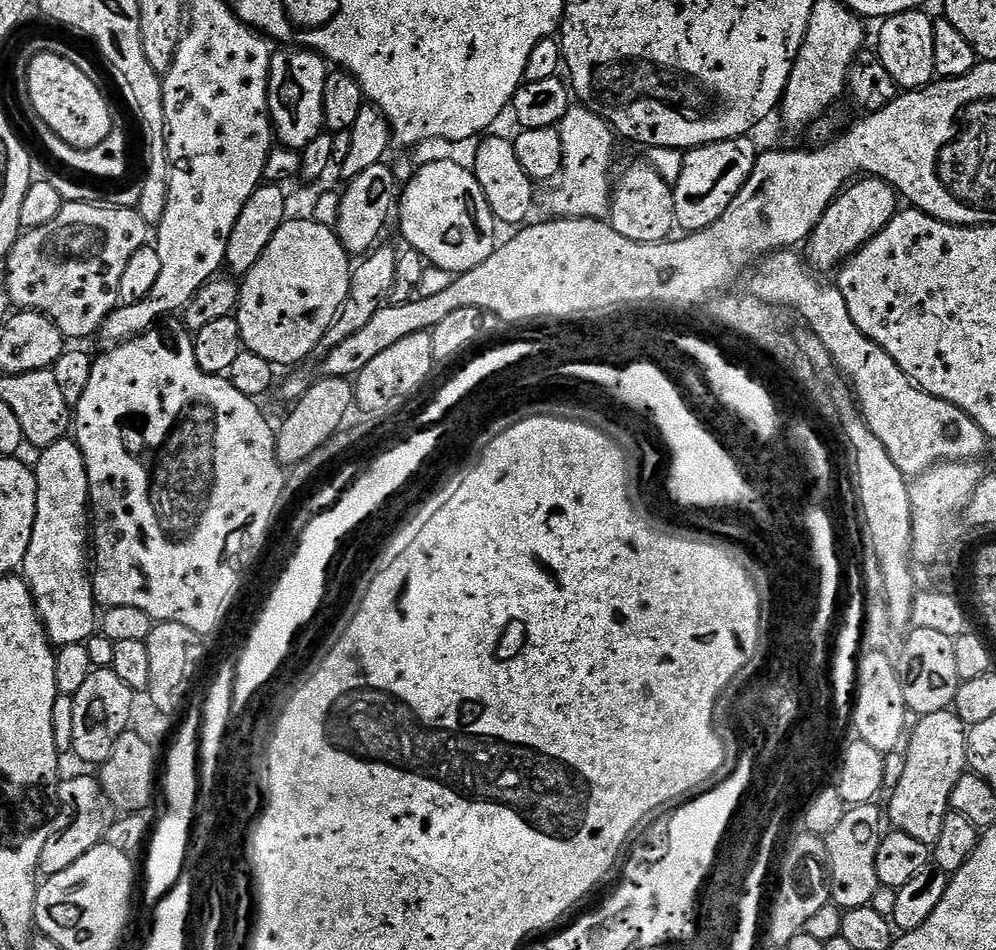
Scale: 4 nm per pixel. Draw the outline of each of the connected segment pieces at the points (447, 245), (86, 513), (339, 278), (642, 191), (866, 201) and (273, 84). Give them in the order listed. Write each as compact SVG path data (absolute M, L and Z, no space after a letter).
M432 160L415 169L411 180L398 196L400 232L411 251L424 257L431 267L453 274L474 270L496 251L498 221L486 202L486 194L471 167L463 168L456 160Z
M65 438L54 446L43 449L34 463L36 474L36 513L30 546L22 565L23 579L27 580L36 608L44 619L44 629L53 645L83 644L98 632L98 605L92 589L90 571L90 501L88 498L88 467L75 439Z
M313 218L285 219L278 234L270 238L270 246L262 250L262 258L258 258L258 262L254 262L252 269L242 277L240 302L234 315L242 330L245 349L266 358L266 362L273 366L296 364L308 355L311 357L346 302L353 267L350 254L333 229L320 225Z
M647 162L632 164L624 173L619 173L614 184L612 207L608 209L607 223L611 224L622 238L643 244L661 244L677 231L674 214L673 185L656 172Z
M860 178L849 183L844 191L832 201L832 204L818 222L811 236L806 241L806 260L817 273L839 269L863 244L877 236L898 211L898 193L885 180Z
M280 50L273 55L268 101L272 115L272 131L283 147L303 150L325 131L324 91L329 71L329 61L319 52Z

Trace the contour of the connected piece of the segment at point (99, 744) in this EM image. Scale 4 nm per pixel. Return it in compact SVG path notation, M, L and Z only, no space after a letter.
M98 668L82 685L82 690L72 697L74 702L74 742L72 752L88 764L103 766L110 758L118 738L132 724L132 700L134 693L111 668Z

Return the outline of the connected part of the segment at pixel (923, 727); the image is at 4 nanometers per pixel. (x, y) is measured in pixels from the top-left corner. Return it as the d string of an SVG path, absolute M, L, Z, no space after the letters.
M947 708L919 717L911 725L906 748L907 744L902 779L890 790L892 797L888 800L888 808L886 804L886 820L895 831L934 846L952 806L950 794L954 794L958 778L962 778L968 768L968 733L960 715Z

